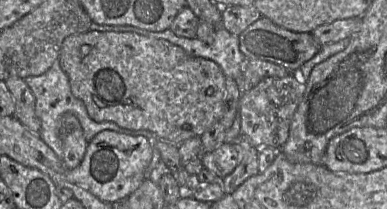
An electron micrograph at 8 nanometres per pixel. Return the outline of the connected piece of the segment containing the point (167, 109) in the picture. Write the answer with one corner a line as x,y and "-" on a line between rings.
90,30
66,37
58,60
69,78
71,92
84,102
90,118
97,122
113,122
125,129
150,131
158,139
178,146
190,138
201,137
224,113
226,76
221,67
210,59
192,56
165,39
128,31

